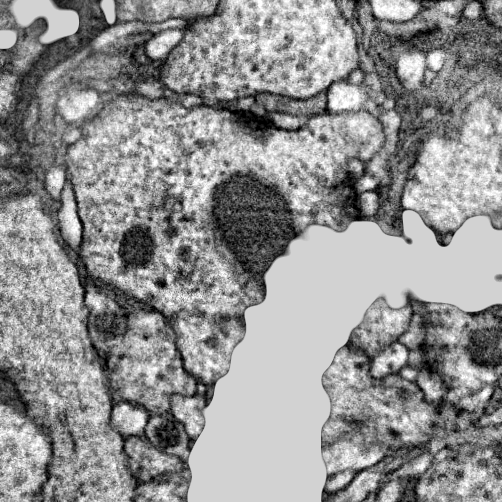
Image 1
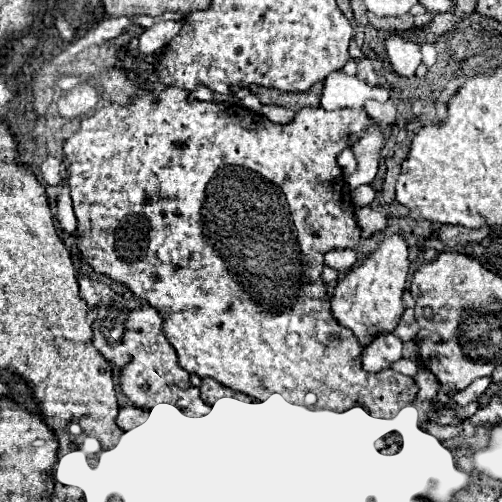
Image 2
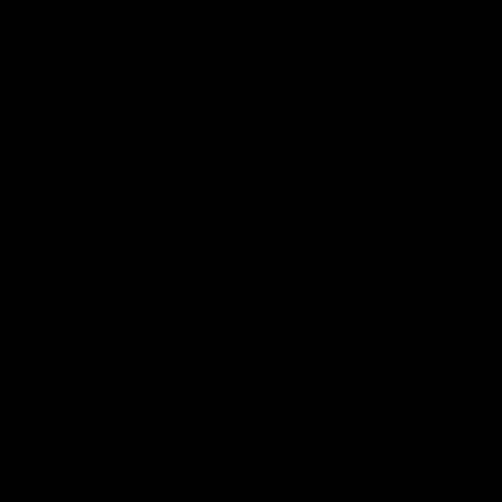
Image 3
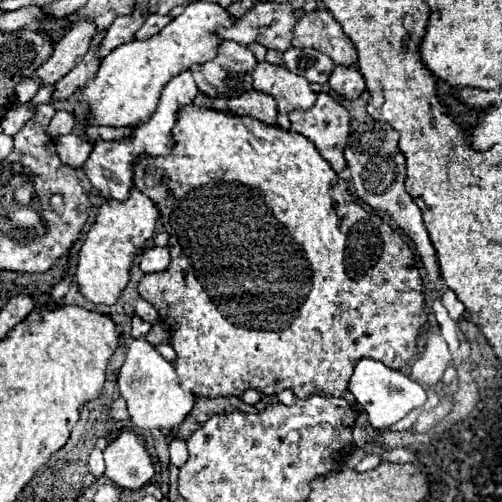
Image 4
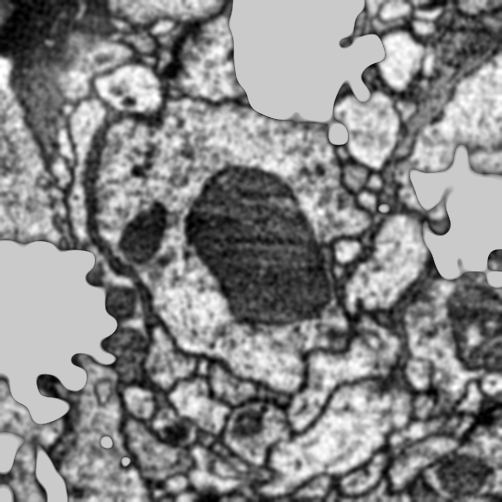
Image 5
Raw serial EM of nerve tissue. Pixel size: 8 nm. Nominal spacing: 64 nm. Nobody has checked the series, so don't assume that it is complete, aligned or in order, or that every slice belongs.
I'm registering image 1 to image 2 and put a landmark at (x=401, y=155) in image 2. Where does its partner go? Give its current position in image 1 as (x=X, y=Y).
(x=407, y=161)

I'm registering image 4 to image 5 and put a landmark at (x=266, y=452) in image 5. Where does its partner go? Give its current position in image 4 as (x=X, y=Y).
(x=210, y=54)

